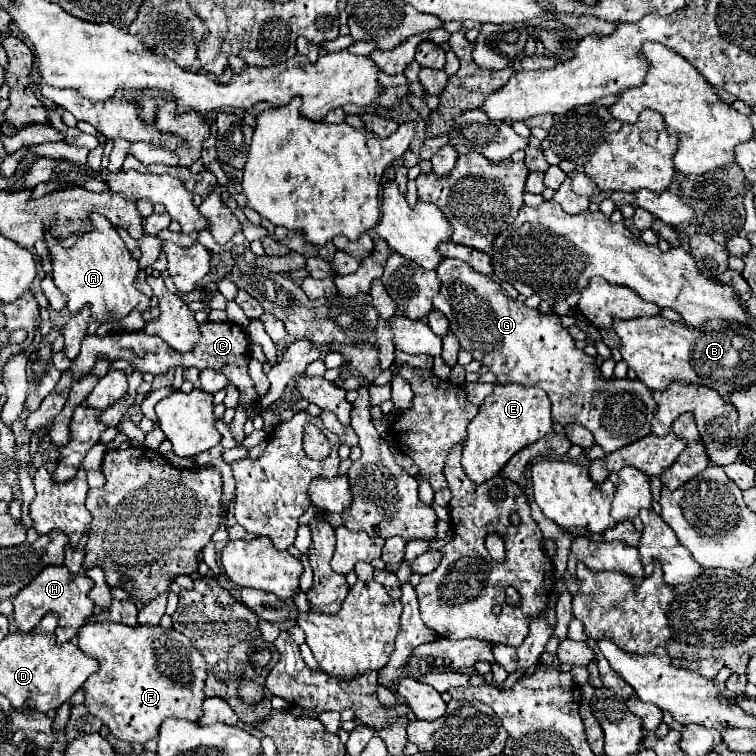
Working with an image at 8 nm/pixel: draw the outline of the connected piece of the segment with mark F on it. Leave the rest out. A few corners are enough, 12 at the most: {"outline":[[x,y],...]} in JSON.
{"outline":[[85,623],[85,707],[145,743],[203,715],[205,659],[161,625]]}

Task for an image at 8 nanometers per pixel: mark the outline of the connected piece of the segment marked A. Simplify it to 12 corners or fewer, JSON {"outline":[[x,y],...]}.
{"outline":[[89,215],[65,249],[47,231],[53,281],[77,313],[121,319],[149,309],[123,239]]}

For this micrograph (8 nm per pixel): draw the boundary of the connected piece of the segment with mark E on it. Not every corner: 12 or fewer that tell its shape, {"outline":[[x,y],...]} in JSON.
{"outline":[[497,383],[467,427],[463,469],[495,477],[551,429],[543,389]]}

